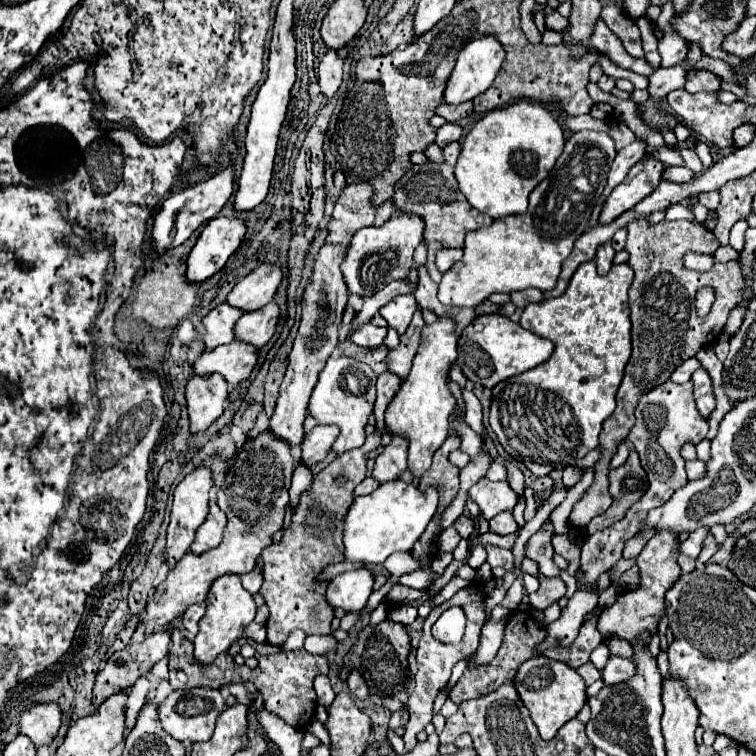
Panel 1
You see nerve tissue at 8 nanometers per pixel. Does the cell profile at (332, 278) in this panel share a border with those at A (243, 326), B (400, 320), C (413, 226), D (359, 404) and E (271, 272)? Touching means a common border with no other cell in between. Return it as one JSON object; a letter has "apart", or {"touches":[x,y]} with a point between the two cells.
{"A":"apart","B":"apart","C":{"touches":[345,257]},"D":{"touches":[315,385]},"E":"apart"}

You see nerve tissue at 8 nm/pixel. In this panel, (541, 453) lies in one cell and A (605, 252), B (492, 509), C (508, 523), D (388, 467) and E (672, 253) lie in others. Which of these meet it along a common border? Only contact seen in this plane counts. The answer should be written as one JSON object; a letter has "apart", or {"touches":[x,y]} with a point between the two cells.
{"A":{"touches":[598,272]},"B":"apart","C":"apart","D":"apart","E":{"touches":[630,352]}}

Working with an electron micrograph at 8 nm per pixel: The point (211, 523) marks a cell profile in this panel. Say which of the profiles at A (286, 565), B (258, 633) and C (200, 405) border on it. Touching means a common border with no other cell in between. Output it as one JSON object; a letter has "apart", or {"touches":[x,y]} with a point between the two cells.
{"A":"apart","B":"apart","C":"apart"}

